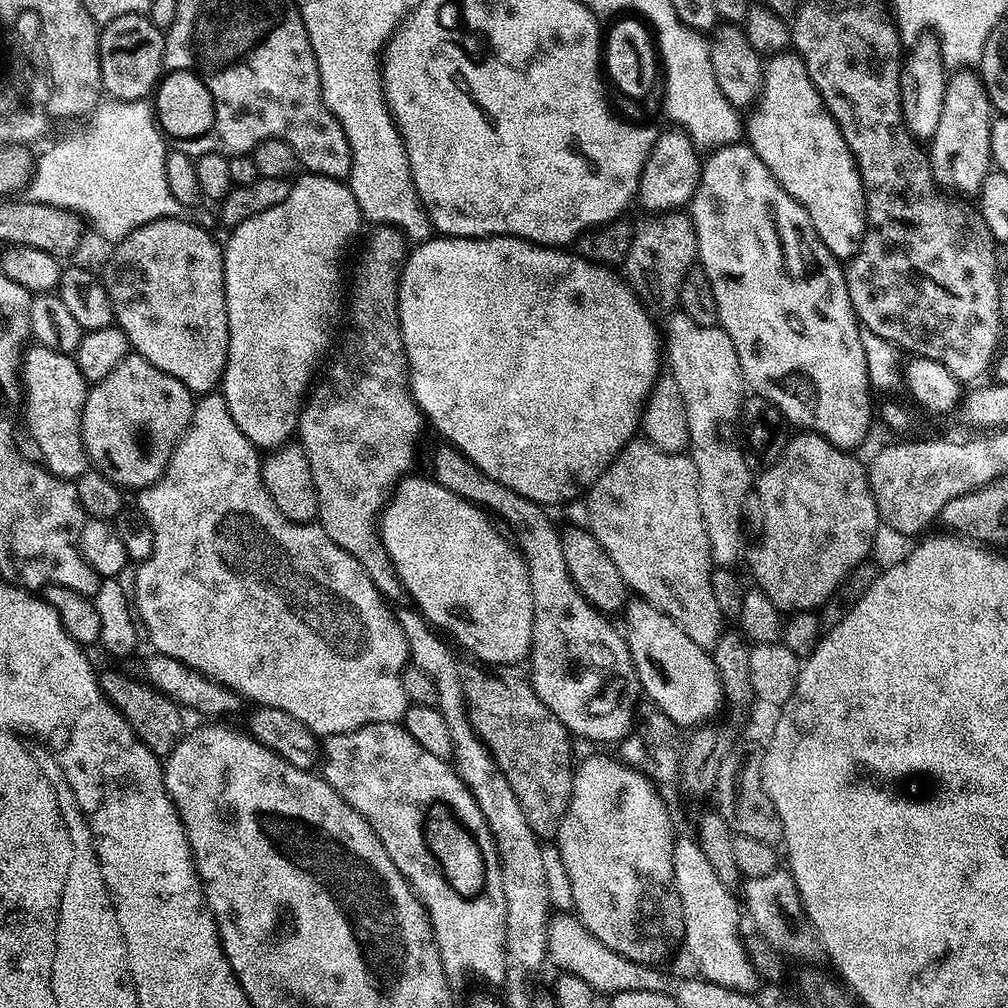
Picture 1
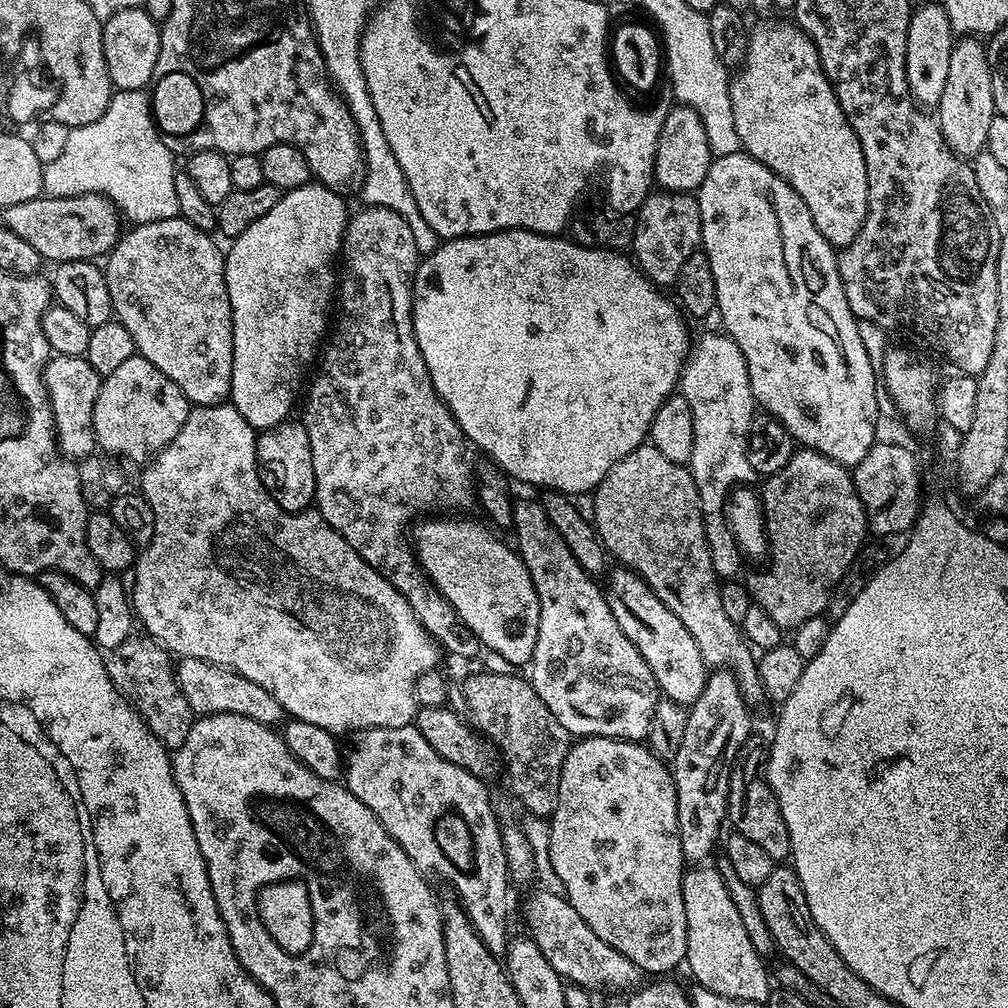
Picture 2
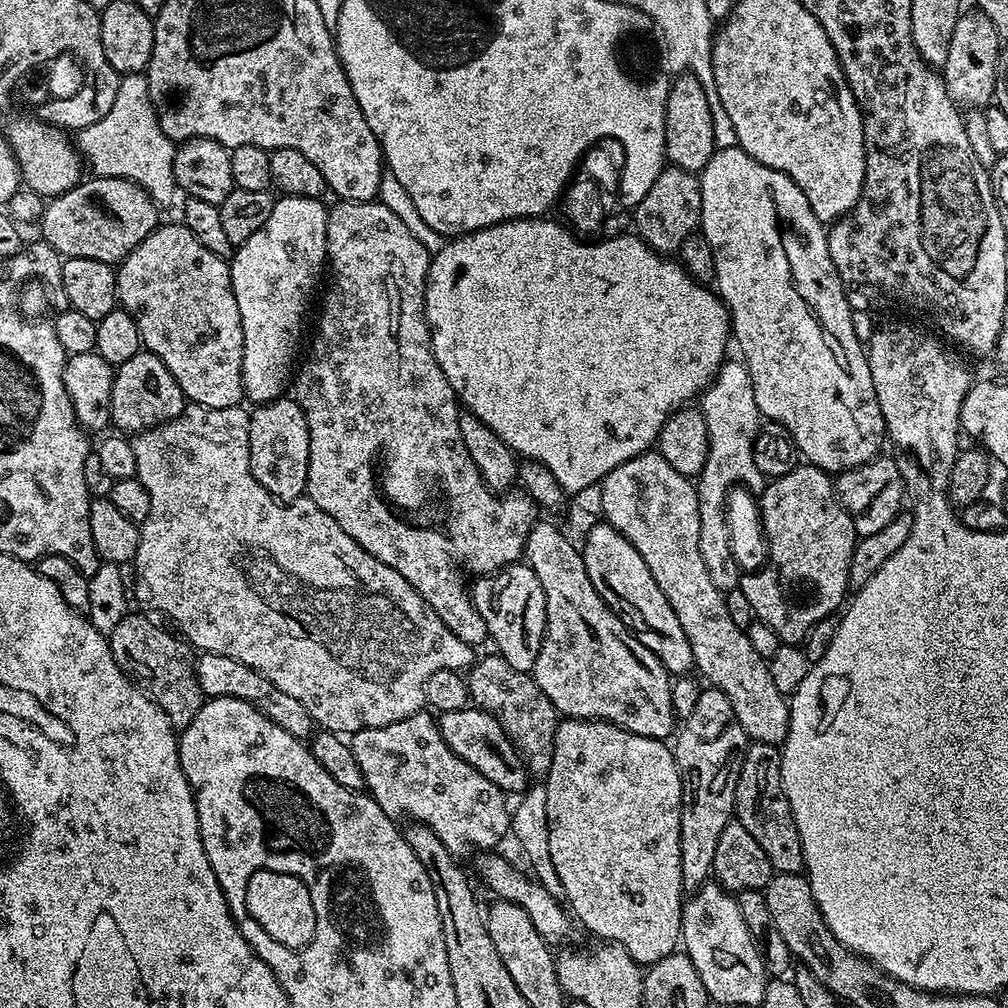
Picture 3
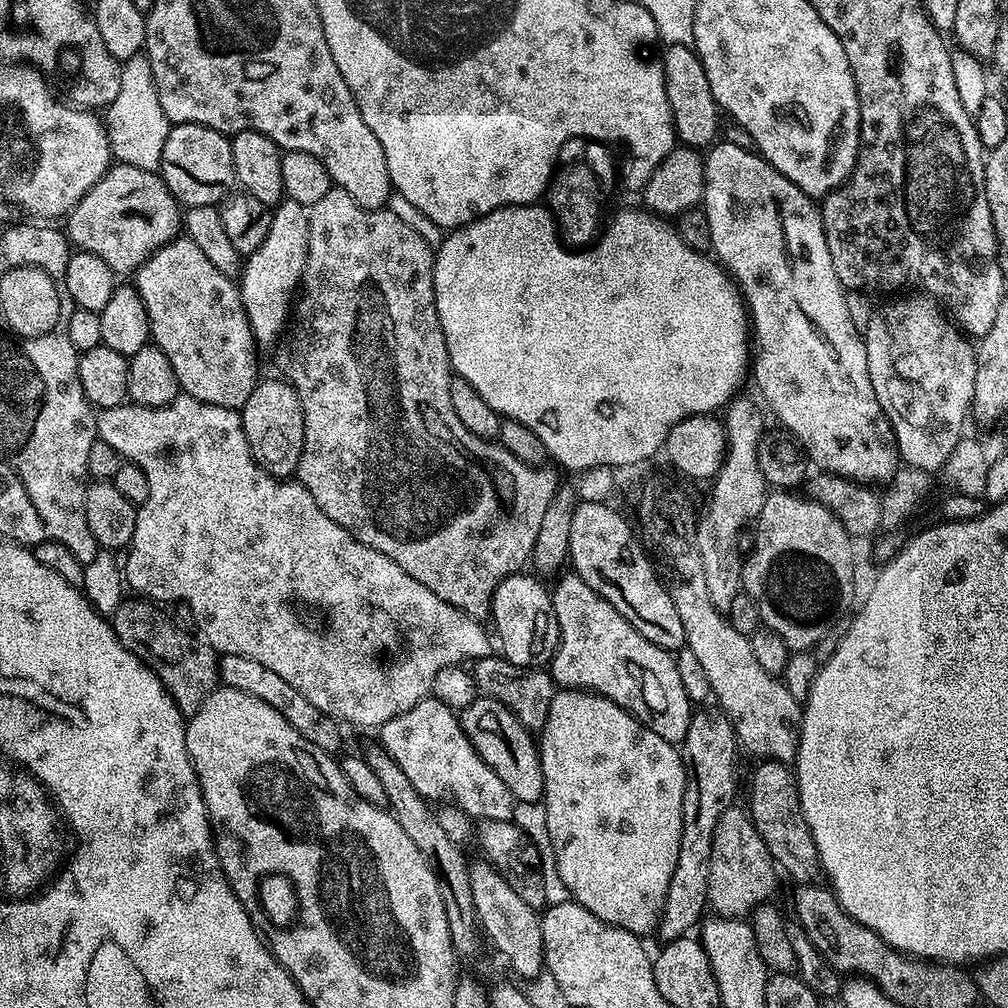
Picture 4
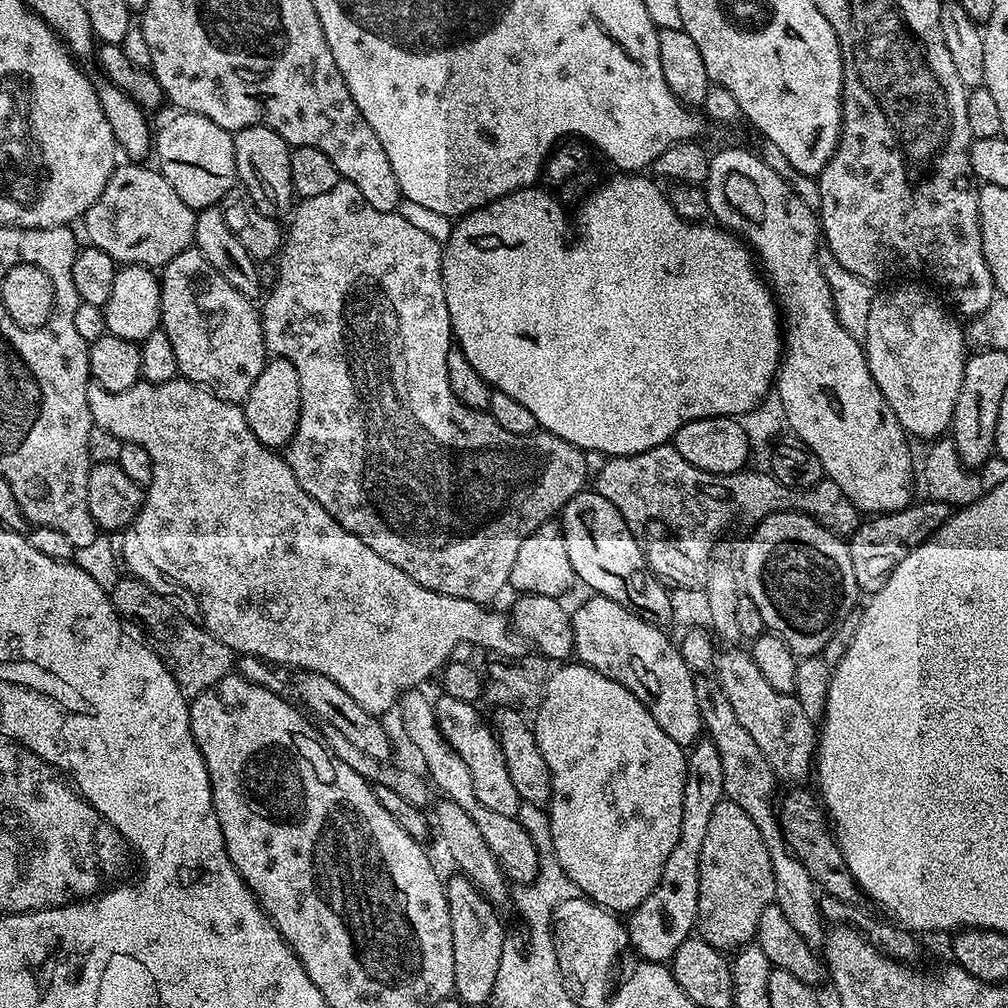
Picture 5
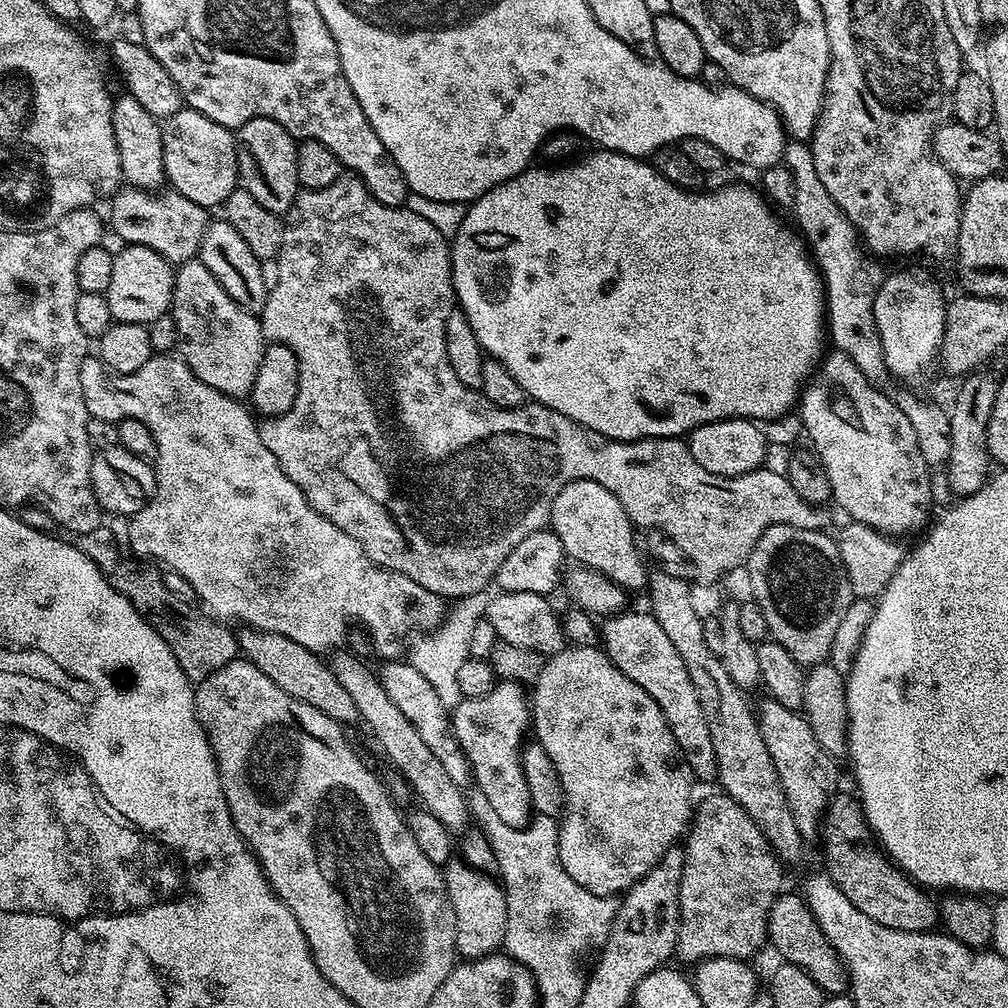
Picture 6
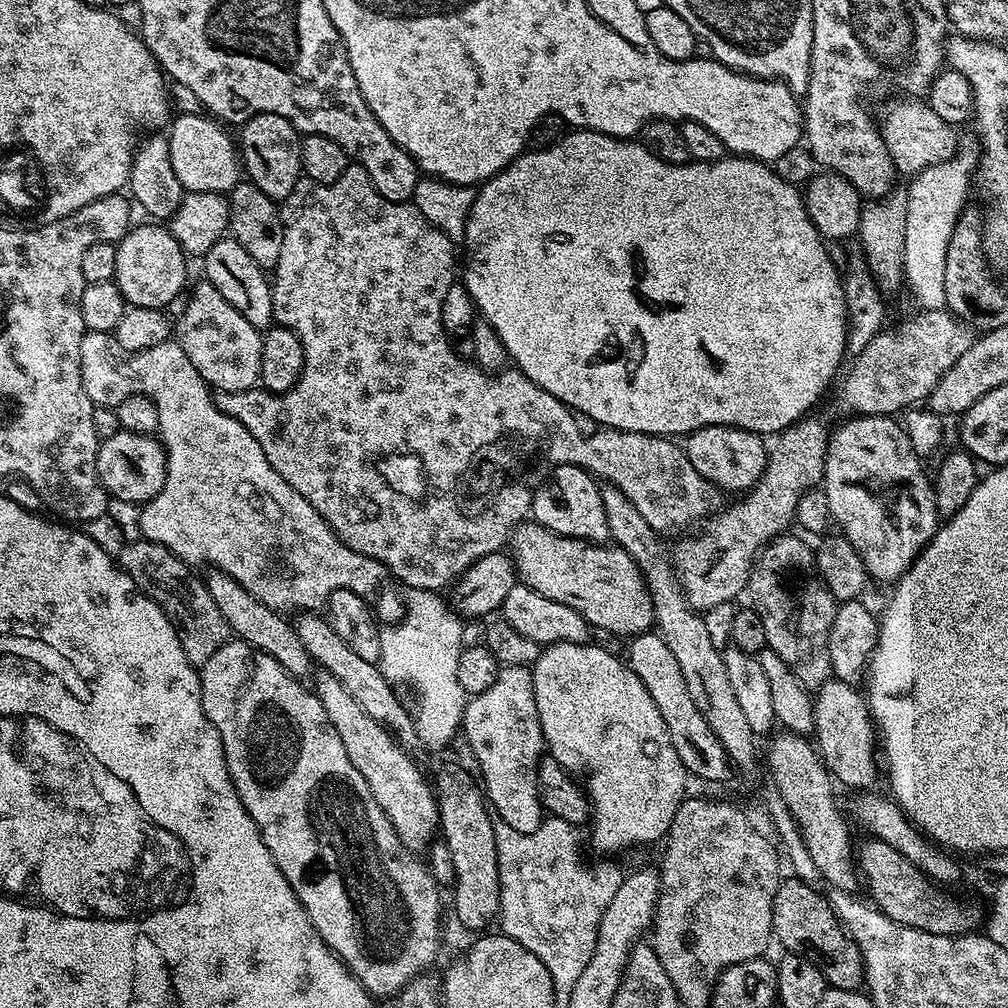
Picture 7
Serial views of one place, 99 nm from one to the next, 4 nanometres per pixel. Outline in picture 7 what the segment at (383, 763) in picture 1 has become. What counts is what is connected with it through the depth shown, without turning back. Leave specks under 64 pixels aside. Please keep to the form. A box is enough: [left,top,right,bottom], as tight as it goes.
[462,667,546,834]

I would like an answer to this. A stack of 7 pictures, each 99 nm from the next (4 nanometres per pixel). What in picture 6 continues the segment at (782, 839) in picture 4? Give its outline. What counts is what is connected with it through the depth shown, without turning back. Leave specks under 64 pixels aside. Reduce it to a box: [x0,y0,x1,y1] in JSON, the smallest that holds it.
[822,791,938,931]

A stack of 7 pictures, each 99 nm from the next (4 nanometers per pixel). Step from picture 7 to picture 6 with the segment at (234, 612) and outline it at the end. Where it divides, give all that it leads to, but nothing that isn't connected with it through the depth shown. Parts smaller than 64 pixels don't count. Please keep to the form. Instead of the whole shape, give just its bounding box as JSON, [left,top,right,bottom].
[238,627,360,726]

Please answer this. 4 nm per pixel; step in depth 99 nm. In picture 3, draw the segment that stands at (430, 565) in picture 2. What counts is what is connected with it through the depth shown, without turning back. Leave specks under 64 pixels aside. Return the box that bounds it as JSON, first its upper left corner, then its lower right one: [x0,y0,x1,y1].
[470,562,546,673]

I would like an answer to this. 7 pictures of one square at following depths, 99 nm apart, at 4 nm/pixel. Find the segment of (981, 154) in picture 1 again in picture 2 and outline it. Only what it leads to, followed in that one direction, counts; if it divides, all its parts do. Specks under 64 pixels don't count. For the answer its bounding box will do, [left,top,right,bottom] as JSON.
[938,38,996,158]

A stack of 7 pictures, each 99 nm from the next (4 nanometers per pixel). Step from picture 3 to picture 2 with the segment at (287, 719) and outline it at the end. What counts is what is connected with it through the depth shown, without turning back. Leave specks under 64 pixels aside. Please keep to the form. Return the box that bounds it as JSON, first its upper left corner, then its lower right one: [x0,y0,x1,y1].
[175,656,285,726]

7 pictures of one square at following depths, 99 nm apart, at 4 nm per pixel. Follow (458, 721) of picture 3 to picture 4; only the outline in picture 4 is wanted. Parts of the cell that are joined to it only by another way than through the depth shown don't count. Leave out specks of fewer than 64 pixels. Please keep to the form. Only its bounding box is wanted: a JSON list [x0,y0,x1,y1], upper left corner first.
[459,694,544,803]

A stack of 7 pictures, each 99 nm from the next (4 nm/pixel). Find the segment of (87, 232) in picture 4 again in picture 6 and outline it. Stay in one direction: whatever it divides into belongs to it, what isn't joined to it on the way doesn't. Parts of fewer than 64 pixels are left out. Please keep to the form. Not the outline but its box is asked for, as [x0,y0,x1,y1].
[110,186,210,266]

